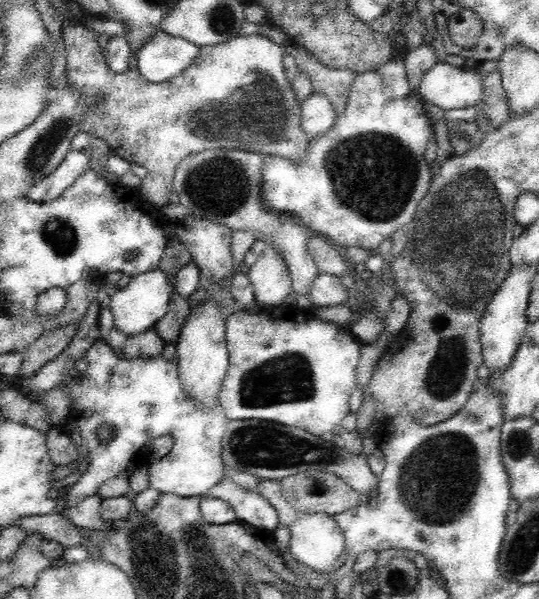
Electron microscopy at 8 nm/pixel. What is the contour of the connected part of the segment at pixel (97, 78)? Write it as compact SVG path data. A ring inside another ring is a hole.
M67 16L65 22L61 26L62 29L62 41L67 55L66 64L66 79L70 87L78 89L81 95L82 106L84 106L84 115L79 123L79 131L88 133L92 139L99 137L106 141L109 147L109 153L122 156L122 159L129 161L130 163L138 163L147 169L147 173L143 181L142 192L144 199L151 205L161 207L164 204L168 204L168 195L172 189L172 181L176 167L181 159L184 159L186 155L198 153L205 149L244 149L244 151L254 151L254 153L260 153L260 155L279 155L283 158L292 159L294 161L301 162L307 158L309 145L312 142L310 136L304 132L300 123L300 103L297 103L296 96L294 96L294 90L292 90L292 83L288 81L288 76L284 72L283 57L285 55L282 49L282 43L280 41L274 41L274 39L266 39L266 37L260 34L251 34L247 36L236 35L224 43L217 43L212 46L199 46L200 51L198 57L194 60L192 65L186 67L181 74L175 75L172 79L162 83L152 83L142 77L137 66L132 62L130 67L122 73L116 73L112 71L105 60L105 54L98 45L99 39L98 33L93 29L87 28L82 23L77 26L69 25ZM92 95L99 95L102 101L102 107L99 107L97 103L93 103L90 100Z

